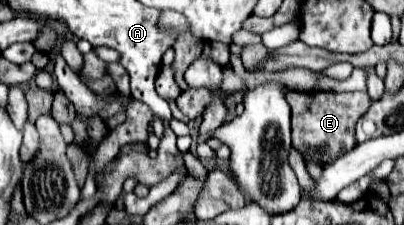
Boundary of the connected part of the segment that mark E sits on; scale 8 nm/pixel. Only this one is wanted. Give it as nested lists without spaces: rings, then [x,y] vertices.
[[[288,91],[286,93],[286,101],[292,107],[292,147],[302,153],[308,155],[312,161],[316,163],[332,163],[338,155],[354,149],[356,137],[354,137],[354,129],[358,119],[368,111],[370,107],[370,97],[368,93],[330,93],[330,91]]]

